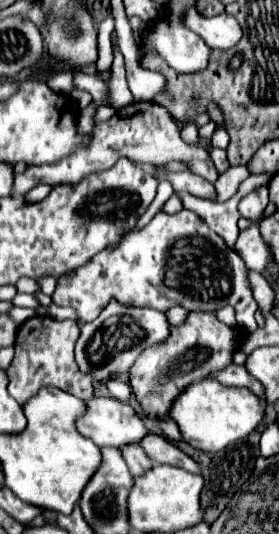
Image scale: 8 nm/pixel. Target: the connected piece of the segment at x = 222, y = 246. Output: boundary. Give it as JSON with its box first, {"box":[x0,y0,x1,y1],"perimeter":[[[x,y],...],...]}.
{"box":[52,212,258,332],"perimeter":[[[158,212],[142,230],[128,232],[116,250],[102,250],[88,264],[76,268],[72,276],[62,276],[52,302],[72,306],[80,322],[98,318],[110,300],[118,300],[124,306],[156,308],[160,312],[176,304],[190,312],[214,312],[230,304],[236,308],[238,324],[244,324],[246,332],[254,332],[258,328],[254,320],[258,304],[252,298],[246,272],[244,260],[194,212]]]}

